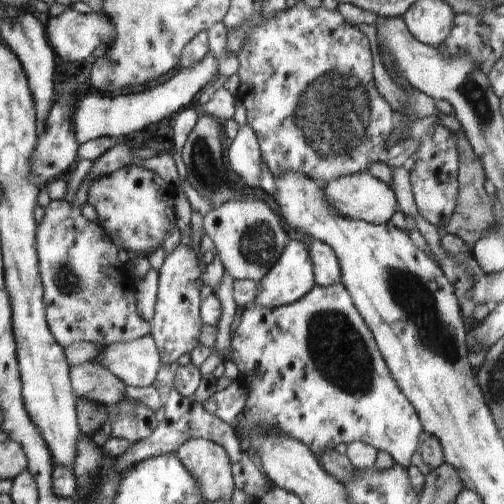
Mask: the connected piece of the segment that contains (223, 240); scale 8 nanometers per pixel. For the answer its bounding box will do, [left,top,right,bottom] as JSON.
[203,197,290,283]

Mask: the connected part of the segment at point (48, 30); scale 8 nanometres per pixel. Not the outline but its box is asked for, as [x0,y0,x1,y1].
[45,7,113,62]

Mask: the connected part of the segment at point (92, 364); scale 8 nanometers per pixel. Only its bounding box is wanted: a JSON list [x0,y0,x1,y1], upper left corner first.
[72,360,126,407]

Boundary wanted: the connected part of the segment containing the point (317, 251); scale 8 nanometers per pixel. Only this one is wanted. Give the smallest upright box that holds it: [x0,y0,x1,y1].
[309,239,341,287]

